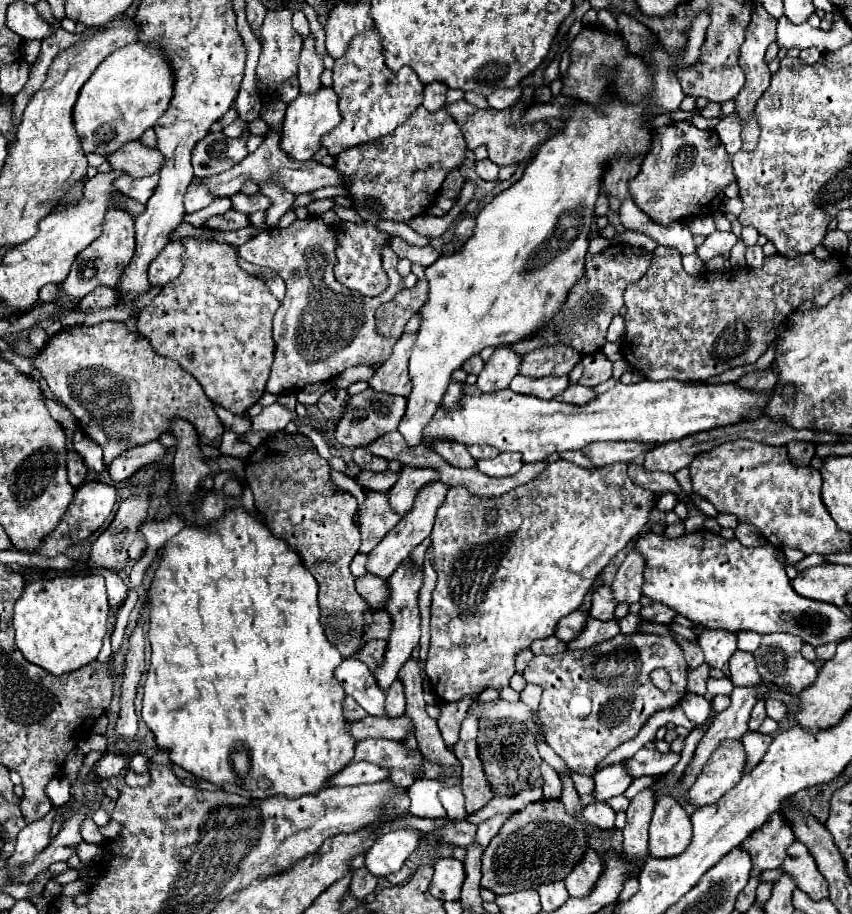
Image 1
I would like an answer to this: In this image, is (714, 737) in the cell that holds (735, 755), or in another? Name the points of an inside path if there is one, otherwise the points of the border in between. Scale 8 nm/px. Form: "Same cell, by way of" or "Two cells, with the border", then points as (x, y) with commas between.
Two cells, with the border (689, 790), (693, 787), (703, 768), (706, 768), (711, 754), (725, 740), (740, 739)

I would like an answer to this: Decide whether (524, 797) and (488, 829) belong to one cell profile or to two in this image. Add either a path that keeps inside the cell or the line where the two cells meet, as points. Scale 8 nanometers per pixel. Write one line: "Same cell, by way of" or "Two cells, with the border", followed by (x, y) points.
Two cells, with the border (478, 825), (481, 825), (485, 820), (489, 820), (489, 818), (493, 818), (493, 816), (496, 816), (497, 814), (512, 813)

